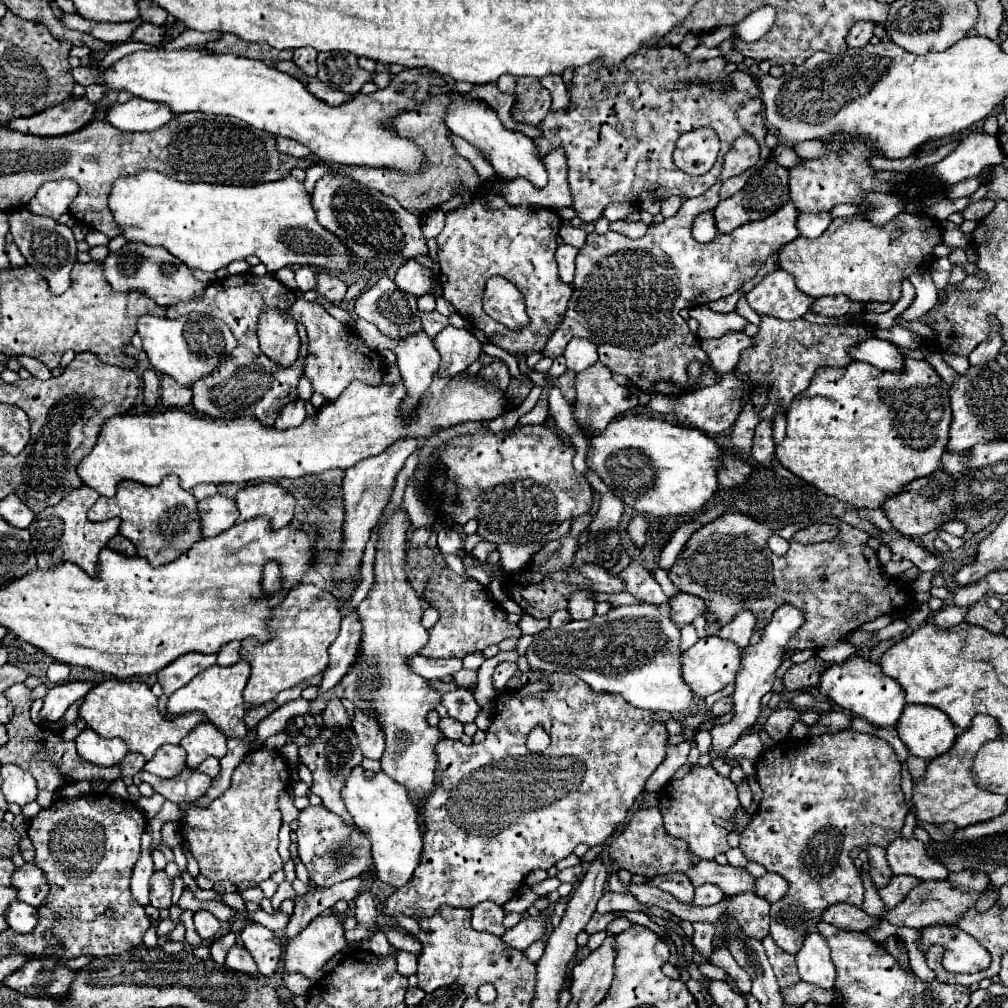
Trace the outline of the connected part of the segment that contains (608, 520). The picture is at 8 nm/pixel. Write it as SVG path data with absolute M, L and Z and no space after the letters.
M588 470L586 478L588 478L590 486L592 486L596 492L602 494L600 506L598 506L598 514L594 516L594 520L592 520L592 524L590 524L588 530L590 530L592 534L602 534L602 530L604 530L604 532L610 532L610 530L614 530L614 528L618 526L620 516L622 516L622 510L624 510L624 504L602 484L600 478L596 478L596 474L594 474L592 470Z

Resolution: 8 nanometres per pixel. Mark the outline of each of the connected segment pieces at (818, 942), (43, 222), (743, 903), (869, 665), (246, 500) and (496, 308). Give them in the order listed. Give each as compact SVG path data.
M812 932L806 940L802 950L796 954L798 974L804 982L820 986L822 990L832 990L836 980L836 970L830 960L828 946L820 932Z
M28 210L8 212L10 232L14 236L14 244L26 258L26 264L32 266L38 274L44 274L52 294L62 294L70 286L70 270L76 264L76 240L68 226L56 224L56 220L46 216L34 216Z
M741 893L730 898L726 914L736 920L746 938L762 940L769 935L770 907L764 898L756 899L755 893Z
M850 656L842 666L840 666L840 662L832 664L820 676L818 688L824 696L834 700L838 706L866 718L870 724L876 724L880 728L894 726L898 722L904 706L906 706L904 692L896 684L896 680L884 676L878 664L874 664L870 660L864 660L862 656Z
M256 484L242 488L236 496L236 504L240 510L238 522L264 514L272 520L272 528L278 530L294 518L296 500L280 484Z
M492 276L484 292L484 310L496 322L518 330L528 324L525 302L520 290L502 276Z

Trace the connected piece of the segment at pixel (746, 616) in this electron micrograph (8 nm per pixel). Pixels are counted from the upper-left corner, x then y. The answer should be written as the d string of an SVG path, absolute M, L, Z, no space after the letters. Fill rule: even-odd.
M742 610L740 614L734 616L734 620L730 624L720 628L718 636L724 640L730 640L730 642L736 642L736 646L740 646L740 648L746 648L754 626L756 626L754 614L750 610Z

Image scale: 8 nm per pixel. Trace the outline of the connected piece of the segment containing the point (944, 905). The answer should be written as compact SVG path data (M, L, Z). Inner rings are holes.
M926 880L920 886L916 886L906 898L904 902L900 902L896 908L888 910L888 914L884 916L888 922L892 922L894 926L910 926L910 928L926 928L926 926L934 926L934 924L956 924L956 920L962 916L964 910L968 910L970 906L976 904L976 900L980 898L980 892L960 892L954 886L950 886L946 880Z

